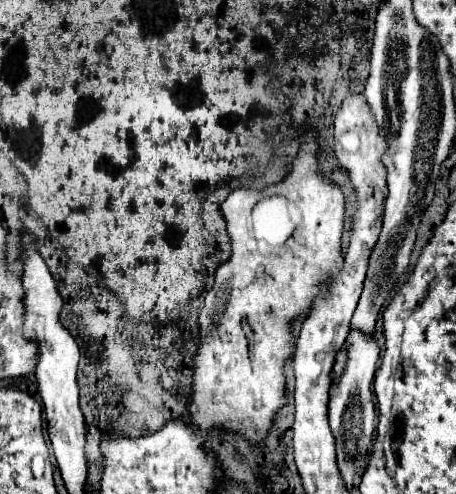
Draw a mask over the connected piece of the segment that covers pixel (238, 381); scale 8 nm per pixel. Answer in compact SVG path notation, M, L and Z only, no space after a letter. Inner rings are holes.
M304 131L300 135L302 147L298 157L294 159L292 173L278 185L266 187L264 191L256 189L236 189L230 197L220 205L224 219L228 223L228 235L232 243L230 261L222 263L216 271L216 283L206 293L206 303L200 313L200 347L196 355L196 371L194 371L194 395L192 405L188 407L202 431L214 425L230 425L234 431L242 431L252 443L258 443L266 437L266 429L272 425L274 413L286 403L284 395L284 363L294 353L292 347L292 321L300 313L308 313L314 297L320 293L320 287L338 273L342 265L342 225L344 225L344 195L342 189L330 185L318 173L318 145L314 137L308 137ZM272 195L286 197L292 205L300 205L302 221L294 229L292 237L286 243L280 241L258 241L258 237L250 231L250 215L254 205Z

